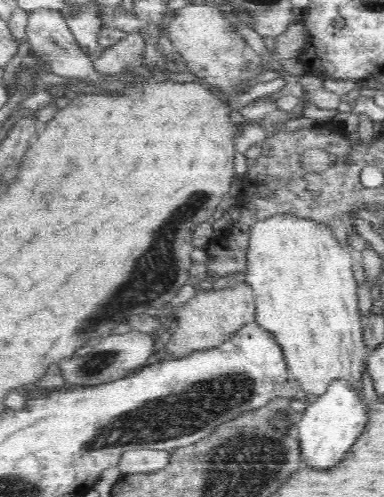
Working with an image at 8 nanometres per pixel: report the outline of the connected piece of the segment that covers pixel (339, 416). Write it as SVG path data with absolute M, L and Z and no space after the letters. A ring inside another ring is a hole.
M335 379L329 383L325 393L308 404L298 415L295 423L300 450L307 467L315 469L335 467L357 441L367 422L368 409L362 398L362 392L349 387L344 379Z

